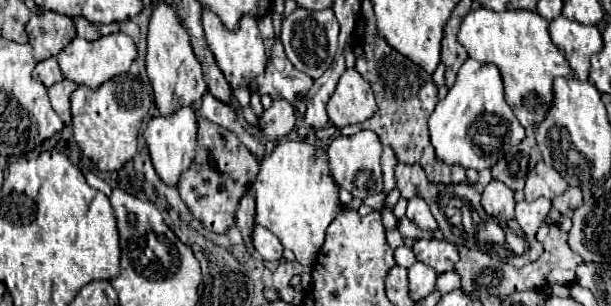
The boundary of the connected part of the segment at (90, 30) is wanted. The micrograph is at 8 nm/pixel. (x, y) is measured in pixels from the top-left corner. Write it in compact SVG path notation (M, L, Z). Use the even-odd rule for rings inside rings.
M75 16L73 20L75 20L77 36L87 38L87 40L97 40L97 38L101 38L101 30L99 30L99 26L101 26L101 24L89 22L85 16Z

